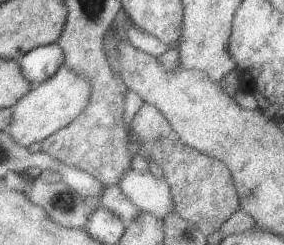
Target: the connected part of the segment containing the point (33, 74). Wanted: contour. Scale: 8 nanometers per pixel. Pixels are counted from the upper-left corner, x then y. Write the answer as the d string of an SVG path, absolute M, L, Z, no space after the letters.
M58 43L45 44L28 51L18 62L26 79L36 85L48 80L64 64L64 53Z

